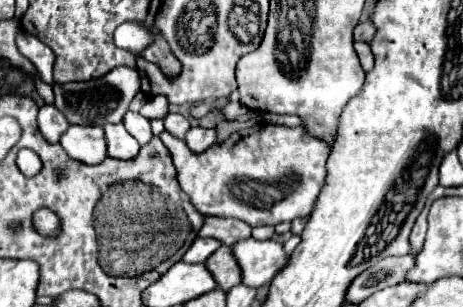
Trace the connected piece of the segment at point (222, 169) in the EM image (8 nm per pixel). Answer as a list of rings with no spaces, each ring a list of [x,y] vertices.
[[[258,124],[254,128],[230,134],[224,142],[214,144],[202,154],[194,154],[184,140],[174,138],[170,132],[162,132],[160,140],[172,154],[180,188],[190,196],[196,210],[204,216],[232,216],[250,226],[276,226],[280,222],[292,222],[294,218],[308,216],[314,210],[314,202],[326,184],[326,160],[330,146],[324,140],[310,136],[304,128]]]

